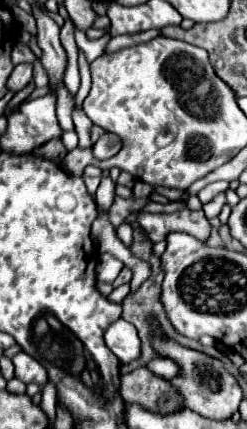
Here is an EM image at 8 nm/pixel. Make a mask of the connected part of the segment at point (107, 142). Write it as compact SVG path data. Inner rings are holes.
M103 134L103 136L99 138L99 142L93 144L93 156L95 156L97 160L111 158L111 156L119 150L119 146L121 146L119 138L115 138L113 134Z

